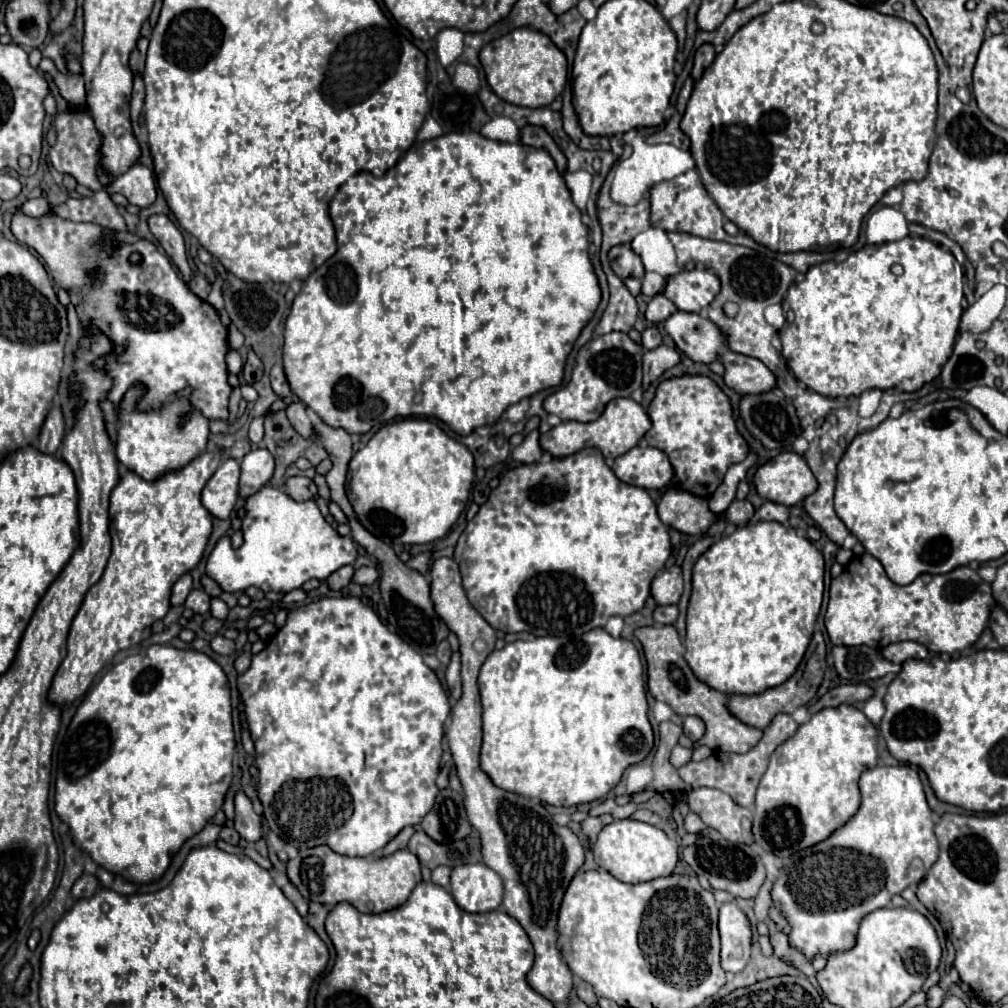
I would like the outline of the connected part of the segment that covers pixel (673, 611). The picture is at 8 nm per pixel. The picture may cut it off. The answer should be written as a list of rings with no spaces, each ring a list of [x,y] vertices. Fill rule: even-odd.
[[[658,606],[654,610],[654,622],[656,624],[674,624],[676,618],[678,618],[676,606]]]

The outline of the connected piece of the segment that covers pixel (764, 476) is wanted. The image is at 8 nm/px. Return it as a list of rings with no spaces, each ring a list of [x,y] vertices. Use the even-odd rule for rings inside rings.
[[[782,452],[760,466],[754,476],[754,484],[762,498],[782,506],[802,502],[818,488],[810,466],[796,452]]]

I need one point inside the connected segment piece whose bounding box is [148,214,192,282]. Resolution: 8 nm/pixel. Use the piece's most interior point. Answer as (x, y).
(164, 231)

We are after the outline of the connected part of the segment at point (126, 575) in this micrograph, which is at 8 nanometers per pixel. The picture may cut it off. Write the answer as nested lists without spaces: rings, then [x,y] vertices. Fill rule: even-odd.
[[[222,448],[204,450],[180,470],[170,470],[148,482],[126,472],[110,494],[112,556],[102,578],[86,592],[68,634],[68,654],[50,690],[50,702],[70,704],[88,692],[112,658],[148,636],[148,628],[166,616],[174,582],[196,568],[212,532],[212,516],[200,502],[200,492],[222,464]]]

